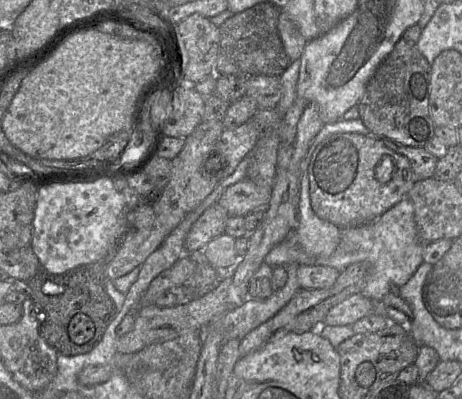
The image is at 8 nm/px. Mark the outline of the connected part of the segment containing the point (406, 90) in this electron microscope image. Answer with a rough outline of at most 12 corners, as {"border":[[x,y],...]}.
{"border":[[400,38],[358,103],[378,137],[424,147],[431,65]]}

